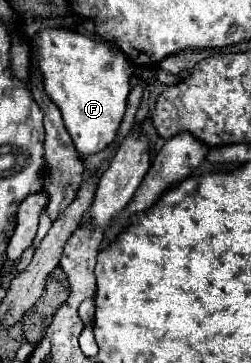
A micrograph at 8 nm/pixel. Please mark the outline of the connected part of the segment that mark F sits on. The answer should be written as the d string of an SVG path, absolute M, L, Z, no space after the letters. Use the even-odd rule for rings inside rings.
M40 29L32 35L32 43L36 45L44 91L58 105L78 153L92 155L102 151L114 141L124 117L134 65L112 43L108 45L70 29Z

